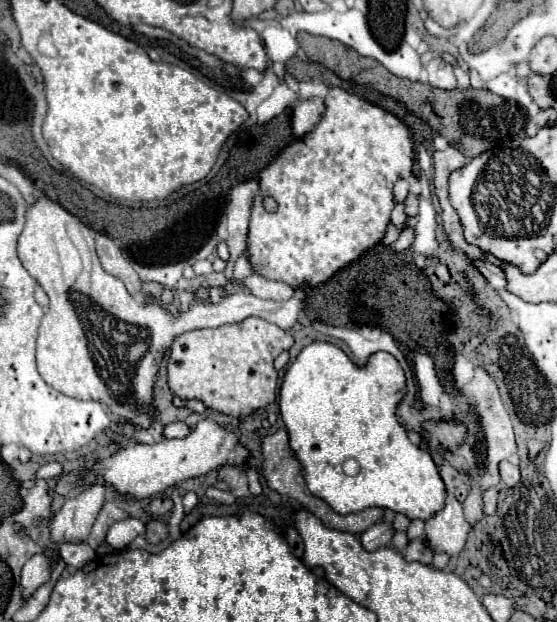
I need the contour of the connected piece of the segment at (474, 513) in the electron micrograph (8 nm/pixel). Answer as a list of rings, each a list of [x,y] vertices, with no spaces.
[[[472,485],[466,501],[464,501],[464,515],[466,515],[466,521],[470,525],[478,523],[482,517],[484,517],[484,491],[478,487],[478,485]]]

